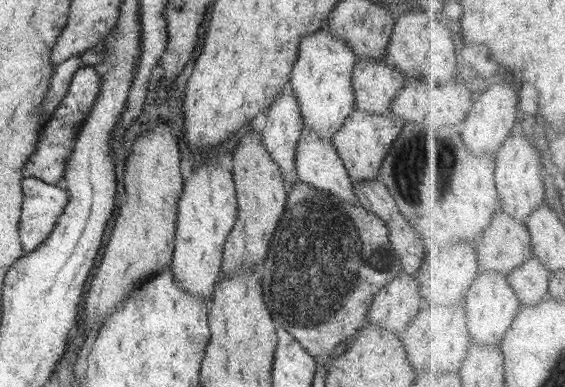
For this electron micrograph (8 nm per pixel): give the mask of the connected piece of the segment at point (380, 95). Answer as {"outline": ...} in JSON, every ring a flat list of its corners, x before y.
{"outline":[[359,59,351,77,356,107,371,114,386,113,406,78,383,59]]}

